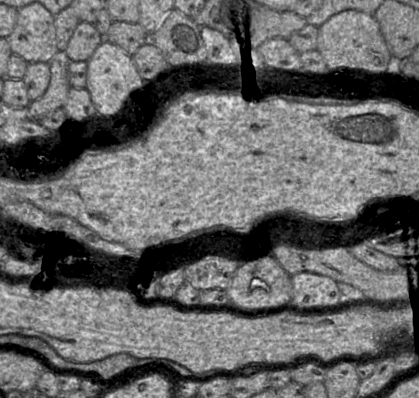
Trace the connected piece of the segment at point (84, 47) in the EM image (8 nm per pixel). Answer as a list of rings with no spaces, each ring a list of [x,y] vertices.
[[[80,21],[64,52],[70,61],[87,62],[102,41],[102,35],[93,24]]]

